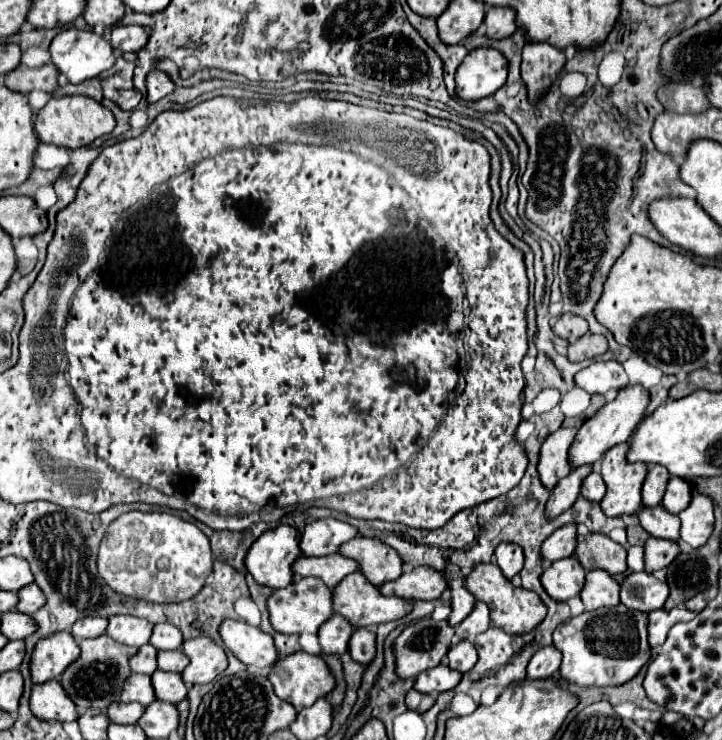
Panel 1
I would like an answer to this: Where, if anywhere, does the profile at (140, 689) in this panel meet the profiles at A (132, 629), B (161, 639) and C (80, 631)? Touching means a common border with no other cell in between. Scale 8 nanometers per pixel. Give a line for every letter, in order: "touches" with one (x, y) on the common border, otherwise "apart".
A: apart
B: apart
C: apart

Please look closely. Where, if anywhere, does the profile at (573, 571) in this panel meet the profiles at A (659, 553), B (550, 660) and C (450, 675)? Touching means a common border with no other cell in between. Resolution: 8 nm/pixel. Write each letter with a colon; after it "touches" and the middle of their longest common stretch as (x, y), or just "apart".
A: apart
B: apart
C: apart

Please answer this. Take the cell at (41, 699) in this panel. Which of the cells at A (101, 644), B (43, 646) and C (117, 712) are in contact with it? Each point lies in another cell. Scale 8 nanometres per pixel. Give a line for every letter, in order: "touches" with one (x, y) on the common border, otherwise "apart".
A: touches (67, 695)
B: touches (46, 680)
C: apart

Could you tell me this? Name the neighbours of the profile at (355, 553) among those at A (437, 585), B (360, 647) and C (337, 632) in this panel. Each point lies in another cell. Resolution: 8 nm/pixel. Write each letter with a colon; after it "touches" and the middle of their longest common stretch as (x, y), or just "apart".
A: touches (391, 580)
B: apart
C: apart

